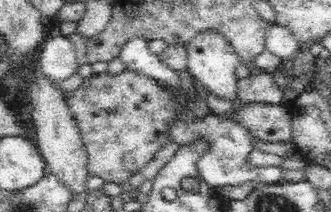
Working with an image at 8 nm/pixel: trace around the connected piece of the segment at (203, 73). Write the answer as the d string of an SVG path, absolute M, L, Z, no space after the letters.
M202 30L187 43L188 65L186 67L195 85L203 93L213 93L220 99L233 100L237 97L237 83L234 70L240 64L234 46L224 38L224 35L214 30Z

